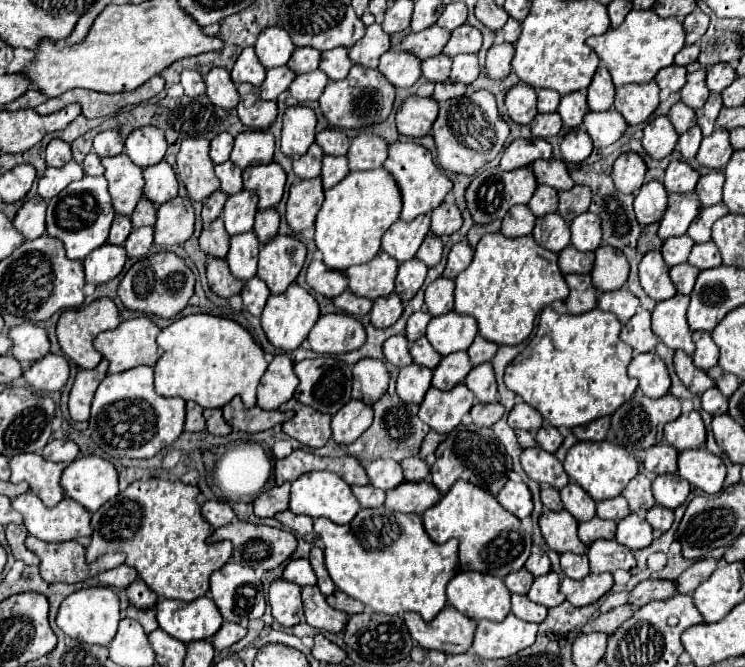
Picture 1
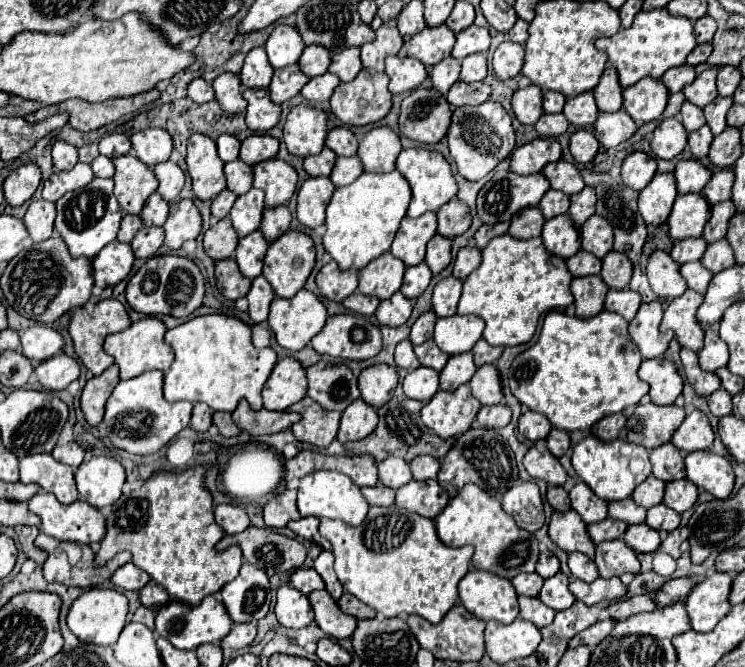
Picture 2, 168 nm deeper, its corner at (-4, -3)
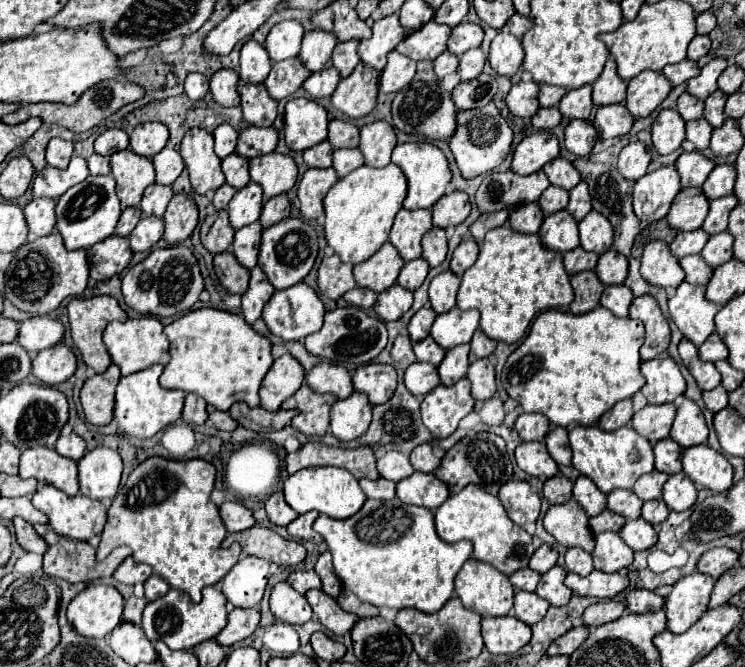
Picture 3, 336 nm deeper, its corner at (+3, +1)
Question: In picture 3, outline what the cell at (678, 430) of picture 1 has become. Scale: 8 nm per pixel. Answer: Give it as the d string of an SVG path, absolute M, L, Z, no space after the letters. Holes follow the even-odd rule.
M685 400L677 408L677 416L671 428L671 438L675 442L707 442L707 424L701 408L693 400Z

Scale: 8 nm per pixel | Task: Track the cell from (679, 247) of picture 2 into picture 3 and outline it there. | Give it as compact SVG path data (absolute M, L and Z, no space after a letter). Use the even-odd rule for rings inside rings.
M703 230L677 232L675 240L669 244L669 250L675 258L683 258L687 254L699 254L707 244L707 240L709 240L709 234L705 234Z

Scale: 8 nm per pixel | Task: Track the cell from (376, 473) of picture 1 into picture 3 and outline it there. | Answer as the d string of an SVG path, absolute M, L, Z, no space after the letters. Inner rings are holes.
M387 452L381 460L377 460L377 470L381 478L387 478L391 482L399 482L415 472L409 458L401 452Z

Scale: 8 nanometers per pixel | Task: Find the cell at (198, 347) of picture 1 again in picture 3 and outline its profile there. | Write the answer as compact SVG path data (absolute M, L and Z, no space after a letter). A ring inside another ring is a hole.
M199 308L193 310L185 316L181 316L179 320L171 322L169 326L165 326L165 336L169 338L169 354L171 360L165 366L159 384L167 390L183 390L183 392L193 392L199 394L207 400L207 404L215 406L217 410L229 410L231 404L243 400L245 404L249 404L251 408L259 406L259 386L263 376L267 374L267 370L273 364L273 356L271 356L271 342L257 334L239 314L231 314L231 312L223 312L223 310L215 310L215 308Z

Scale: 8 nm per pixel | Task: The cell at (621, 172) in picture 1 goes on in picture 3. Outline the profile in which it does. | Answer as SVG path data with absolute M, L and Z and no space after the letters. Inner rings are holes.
M631 142L621 150L617 170L627 180L639 180L647 172L649 162L651 162L649 148L643 142Z

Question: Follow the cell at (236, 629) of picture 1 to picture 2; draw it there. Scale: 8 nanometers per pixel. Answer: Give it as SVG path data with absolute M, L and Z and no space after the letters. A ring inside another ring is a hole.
M246 622L246 624L234 624L230 634L222 640L222 648L232 648L232 650L242 650L250 646L256 638L256 624Z

